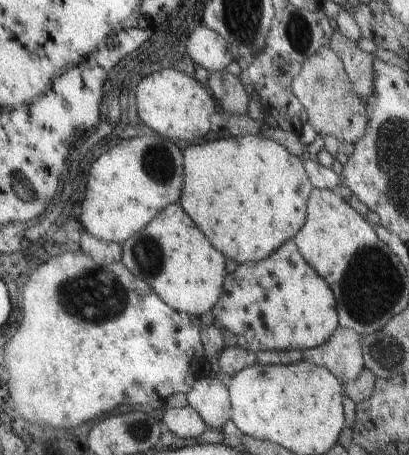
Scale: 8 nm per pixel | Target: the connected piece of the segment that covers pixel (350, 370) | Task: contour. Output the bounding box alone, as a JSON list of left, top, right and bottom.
[301,327,364,382]

